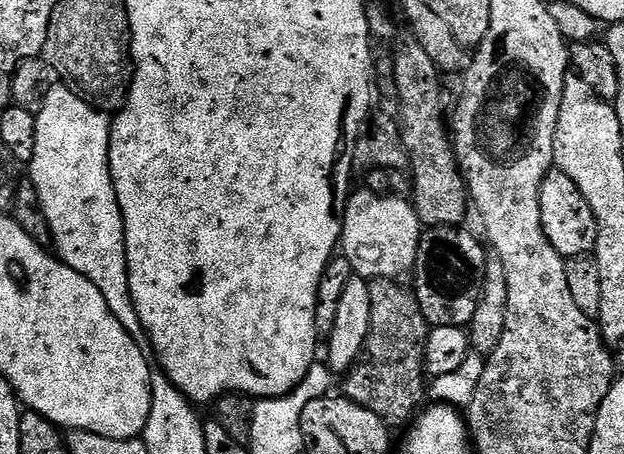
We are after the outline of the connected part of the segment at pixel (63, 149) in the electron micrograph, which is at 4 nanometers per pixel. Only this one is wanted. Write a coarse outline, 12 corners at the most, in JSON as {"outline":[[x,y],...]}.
{"outline":[[66,84],[29,179],[58,259],[126,301],[112,121]]}

